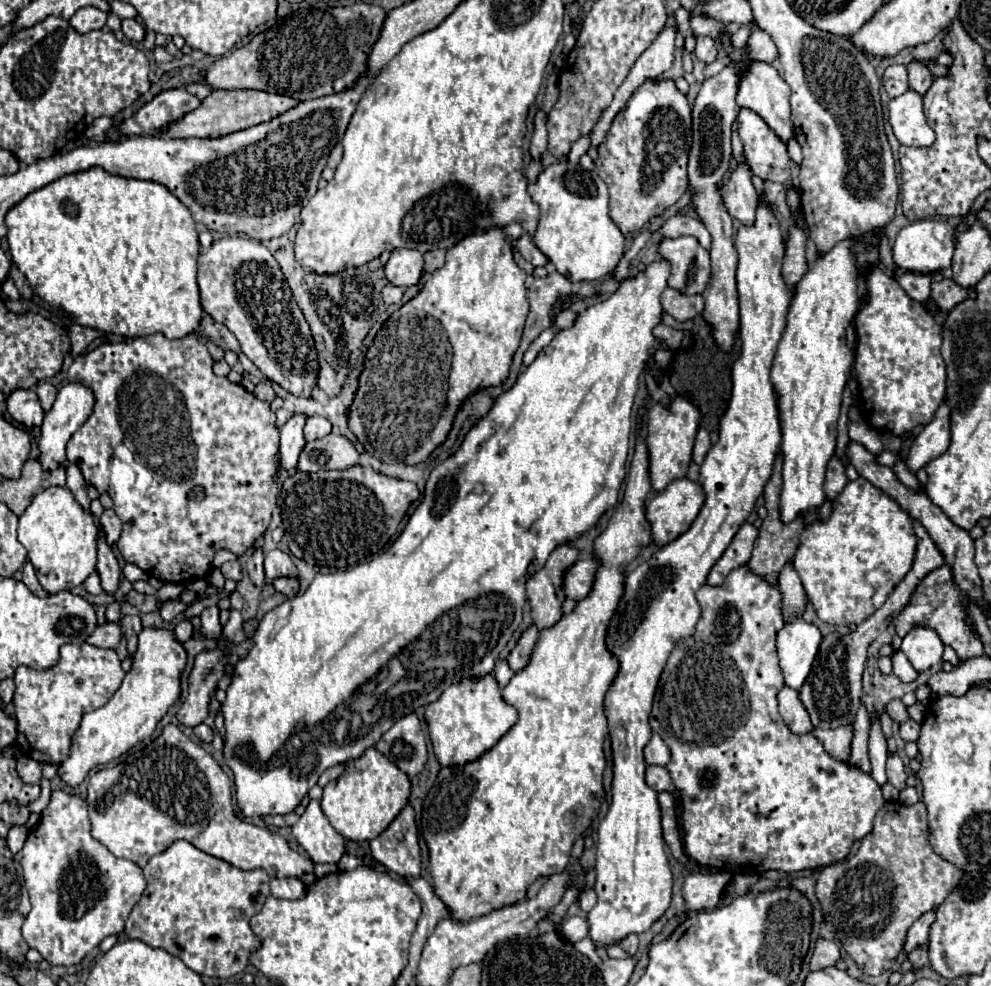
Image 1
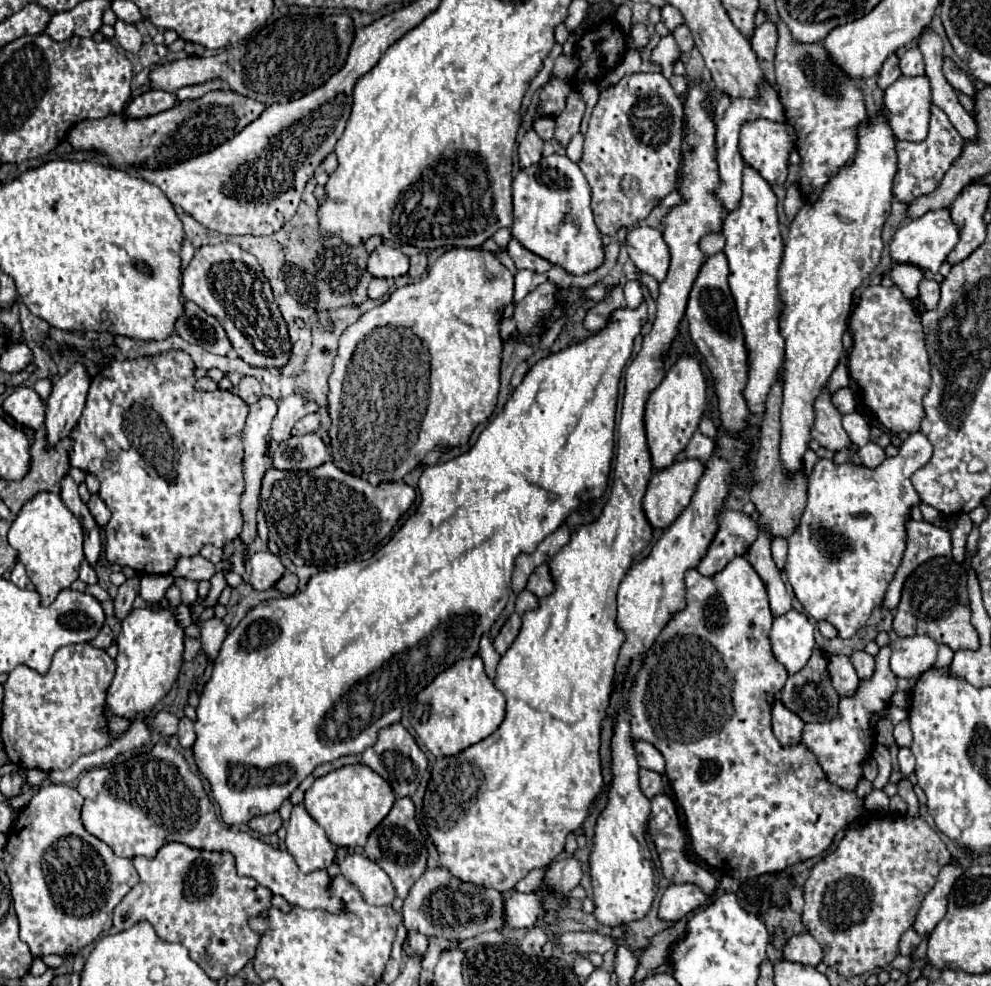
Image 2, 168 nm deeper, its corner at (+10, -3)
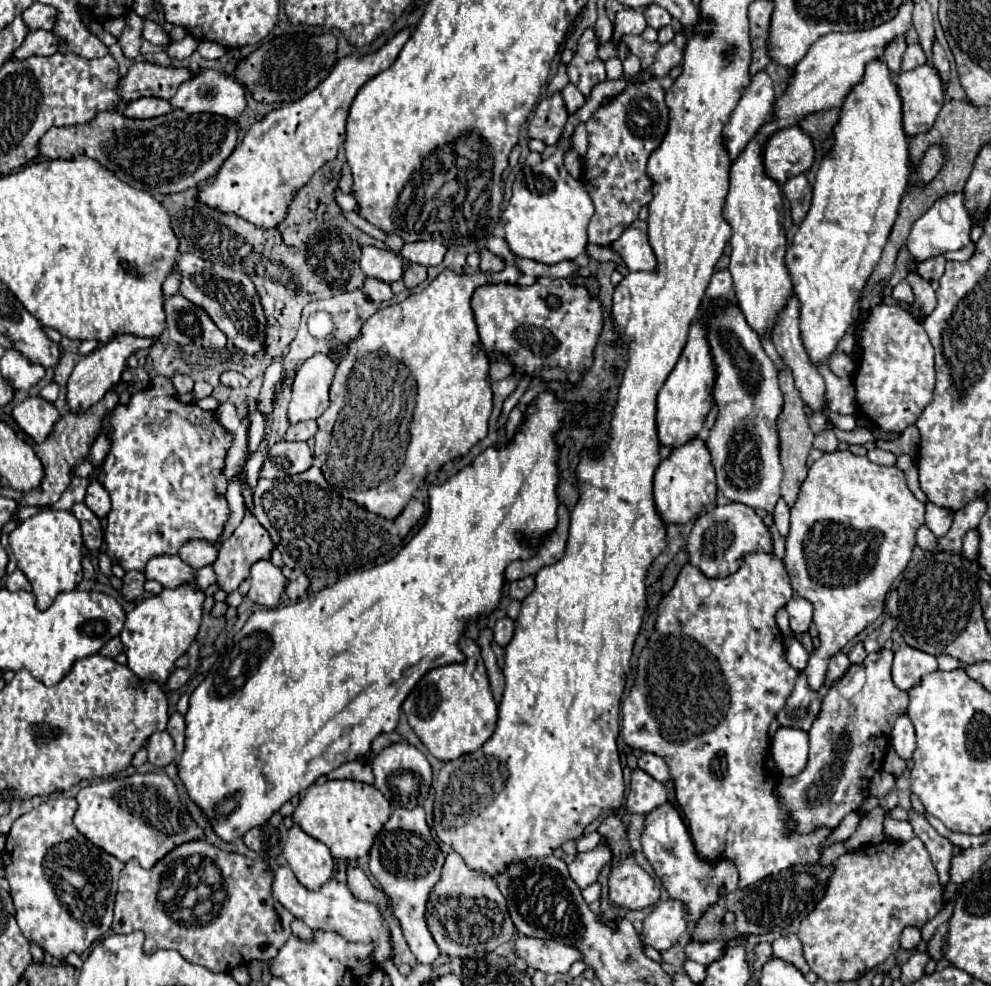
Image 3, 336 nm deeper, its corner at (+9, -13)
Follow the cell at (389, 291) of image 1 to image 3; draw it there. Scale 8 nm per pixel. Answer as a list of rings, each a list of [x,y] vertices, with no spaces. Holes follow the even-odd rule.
[[[365,277],[365,281],[363,281],[363,289],[365,289],[365,293],[367,293],[373,301],[377,301],[377,303],[387,301],[387,299],[393,297],[391,287],[389,287],[387,283],[379,281],[379,279],[373,279],[373,277]]]

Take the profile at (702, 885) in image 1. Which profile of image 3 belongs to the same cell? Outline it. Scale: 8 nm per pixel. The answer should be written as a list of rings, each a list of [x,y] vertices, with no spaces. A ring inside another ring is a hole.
[[[665,901],[655,905],[655,909],[643,919],[643,945],[651,945],[659,953],[671,949],[687,933],[685,909],[681,901]]]

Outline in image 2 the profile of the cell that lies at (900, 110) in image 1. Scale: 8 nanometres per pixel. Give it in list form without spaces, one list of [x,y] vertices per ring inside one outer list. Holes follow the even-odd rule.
[[[900,77],[884,91],[884,115],[900,141],[920,143],[928,135],[930,119],[930,85],[926,77]]]

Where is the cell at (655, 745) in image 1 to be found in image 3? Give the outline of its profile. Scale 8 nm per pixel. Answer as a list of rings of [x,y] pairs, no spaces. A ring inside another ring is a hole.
[[[643,753],[639,757],[639,767],[643,771],[647,771],[651,777],[655,777],[657,781],[661,781],[661,783],[665,783],[669,779],[669,767],[667,767],[667,763],[663,761],[663,757],[659,757],[655,753]]]

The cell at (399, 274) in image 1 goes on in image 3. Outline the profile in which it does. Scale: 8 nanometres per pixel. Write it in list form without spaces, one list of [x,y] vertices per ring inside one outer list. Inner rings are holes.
[[[373,245],[361,247],[361,269],[365,275],[385,283],[393,283],[403,277],[401,259],[389,249],[377,249]]]

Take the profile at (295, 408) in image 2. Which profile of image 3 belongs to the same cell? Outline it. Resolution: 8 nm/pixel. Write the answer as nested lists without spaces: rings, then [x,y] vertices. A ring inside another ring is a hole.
[[[339,347],[333,355],[315,353],[299,367],[289,403],[291,423],[317,419],[329,407],[329,387],[333,383],[337,363],[345,349],[347,347]]]

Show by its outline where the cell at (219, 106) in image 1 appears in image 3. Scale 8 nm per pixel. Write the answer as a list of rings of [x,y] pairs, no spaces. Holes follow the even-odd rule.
[[[173,109],[153,119],[129,119],[119,111],[99,111],[89,123],[71,127],[51,127],[37,143],[45,159],[69,159],[85,155],[109,169],[121,181],[143,189],[153,197],[179,193],[217,175],[219,167],[233,153],[237,143],[237,123],[219,115],[189,115]]]

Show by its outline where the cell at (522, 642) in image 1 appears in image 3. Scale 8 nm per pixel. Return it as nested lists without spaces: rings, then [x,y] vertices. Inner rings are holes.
[[[503,617],[503,619],[499,619],[499,621],[495,623],[493,633],[495,633],[495,641],[497,641],[501,647],[505,647],[505,645],[511,641],[511,637],[513,637],[513,625],[515,625],[515,621],[509,619],[509,617]]]

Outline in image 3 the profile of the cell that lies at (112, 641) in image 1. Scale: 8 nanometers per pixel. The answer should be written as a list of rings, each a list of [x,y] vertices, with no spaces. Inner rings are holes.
[[[115,637],[115,639],[111,639],[99,653],[105,655],[105,657],[111,657],[111,659],[113,659],[113,657],[117,657],[121,651],[123,651],[123,643],[119,641],[119,637]]]

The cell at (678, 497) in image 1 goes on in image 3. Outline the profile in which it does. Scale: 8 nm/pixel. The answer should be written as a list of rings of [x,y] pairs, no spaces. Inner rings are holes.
[[[701,437],[689,439],[685,445],[679,445],[663,459],[655,471],[655,503],[665,525],[669,523],[687,523],[699,515],[703,507],[715,501],[715,469],[711,465],[711,453]]]

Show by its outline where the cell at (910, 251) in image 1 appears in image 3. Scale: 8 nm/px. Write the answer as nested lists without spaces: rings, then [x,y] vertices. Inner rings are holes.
[[[947,193],[945,197],[939,197],[911,227],[907,249],[913,255],[915,261],[925,261],[937,255],[943,255],[947,251],[957,251],[965,245],[969,245],[969,233],[971,233],[973,219],[969,211],[965,209],[965,193]]]

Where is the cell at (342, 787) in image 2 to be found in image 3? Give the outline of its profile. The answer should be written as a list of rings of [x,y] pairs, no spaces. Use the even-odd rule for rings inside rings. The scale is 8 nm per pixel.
[[[325,781],[307,789],[295,807],[293,821],[313,839],[325,843],[335,859],[355,861],[369,853],[377,833],[391,815],[389,801],[373,785],[359,781]]]

